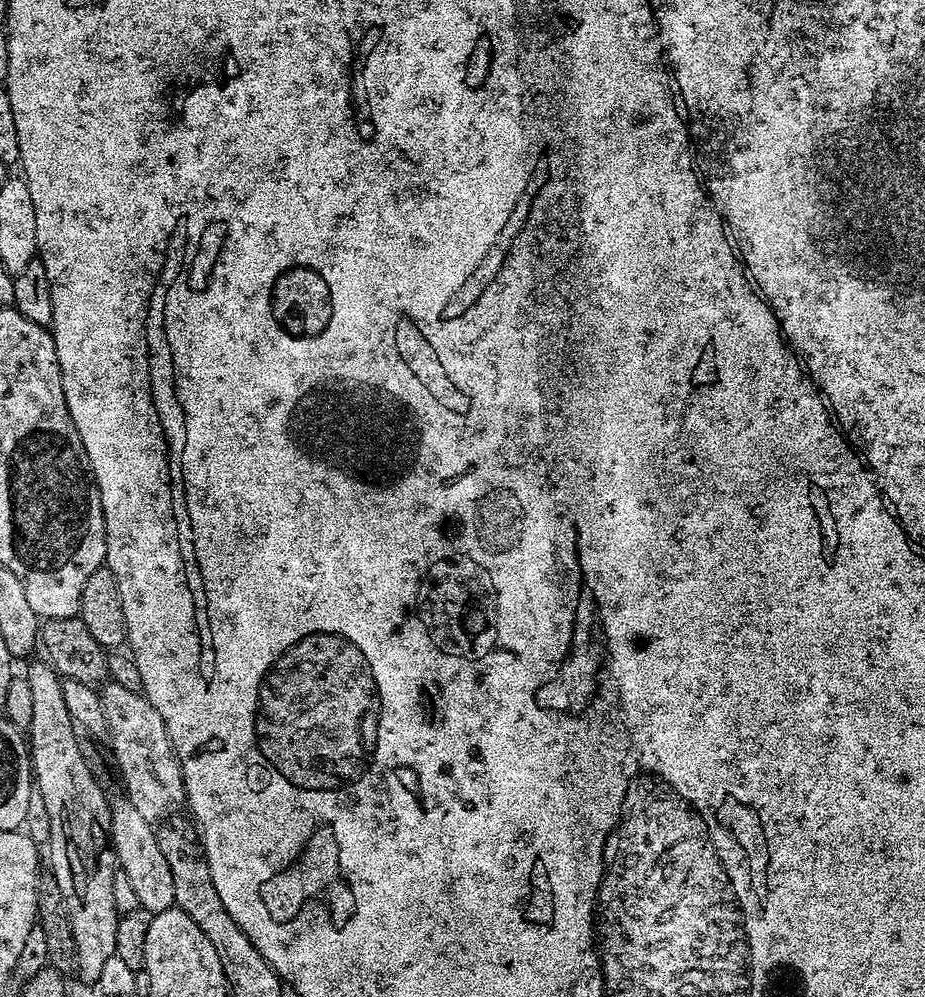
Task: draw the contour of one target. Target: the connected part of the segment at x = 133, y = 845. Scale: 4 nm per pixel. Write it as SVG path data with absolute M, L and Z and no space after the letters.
M127 795L112 796L110 811L112 827L110 829L110 843L112 851L116 853L119 871L126 874L137 895L139 907L153 914L164 912L175 905L174 877L170 874L170 865L166 862L161 848L158 847L156 828L134 810L134 802L128 800Z

